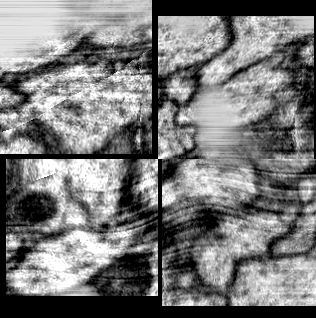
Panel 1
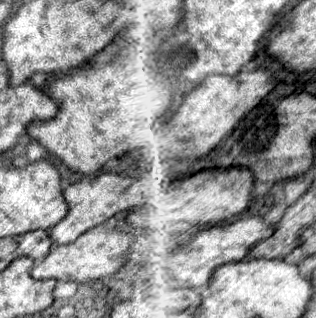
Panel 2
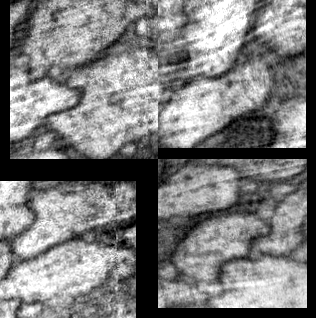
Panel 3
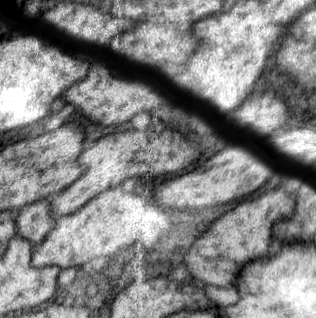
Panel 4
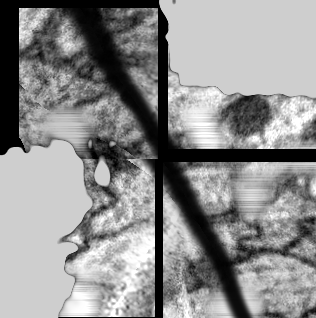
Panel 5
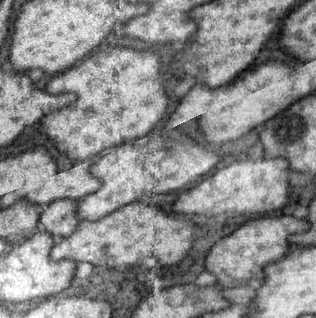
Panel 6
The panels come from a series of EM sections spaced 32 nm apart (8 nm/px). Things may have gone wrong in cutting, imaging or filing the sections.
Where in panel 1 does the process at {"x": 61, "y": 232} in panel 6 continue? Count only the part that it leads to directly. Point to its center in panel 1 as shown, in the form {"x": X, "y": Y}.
{"x": 180, "y": 87}

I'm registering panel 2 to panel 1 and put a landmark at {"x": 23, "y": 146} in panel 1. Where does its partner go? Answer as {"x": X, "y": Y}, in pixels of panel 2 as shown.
{"x": 35, "y": 173}

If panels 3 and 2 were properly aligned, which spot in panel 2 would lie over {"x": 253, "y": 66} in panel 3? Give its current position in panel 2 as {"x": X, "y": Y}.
{"x": 266, "y": 70}

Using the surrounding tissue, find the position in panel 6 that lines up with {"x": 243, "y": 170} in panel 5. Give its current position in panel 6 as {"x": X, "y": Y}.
{"x": 291, "y": 165}

